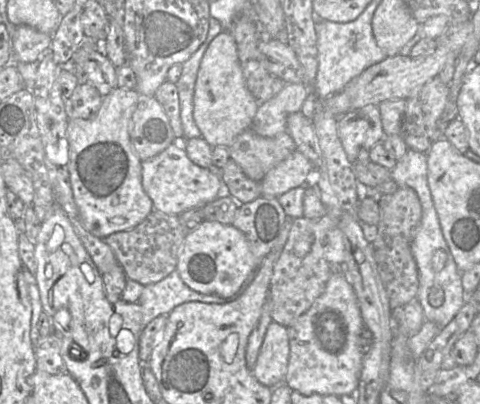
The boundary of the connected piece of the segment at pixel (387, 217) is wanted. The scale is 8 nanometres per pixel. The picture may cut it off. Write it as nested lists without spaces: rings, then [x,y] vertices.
[[[399,187],[392,194],[379,195],[376,198],[381,210],[379,223],[376,226],[362,223],[362,227],[372,245],[374,260],[393,311],[416,300],[419,277],[411,244],[421,222],[422,206],[417,193],[409,187]]]

